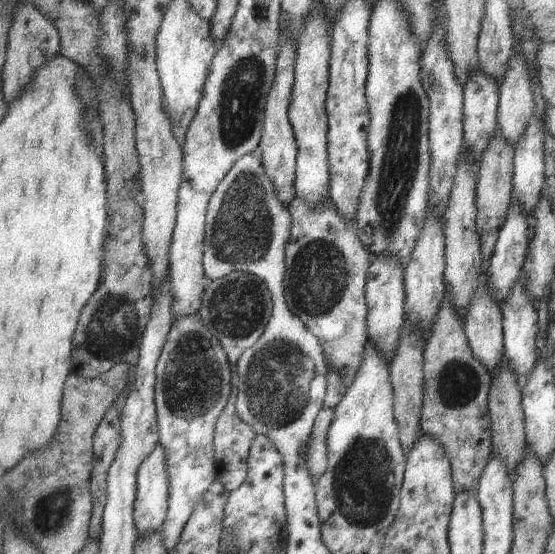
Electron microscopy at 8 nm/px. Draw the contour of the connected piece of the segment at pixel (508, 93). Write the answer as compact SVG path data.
M514 53L511 60L508 61L507 72L498 82L498 132L507 143L511 144L513 150L515 150L515 146L523 136L527 126L531 124L532 116L534 116L532 85L522 58L520 53Z

